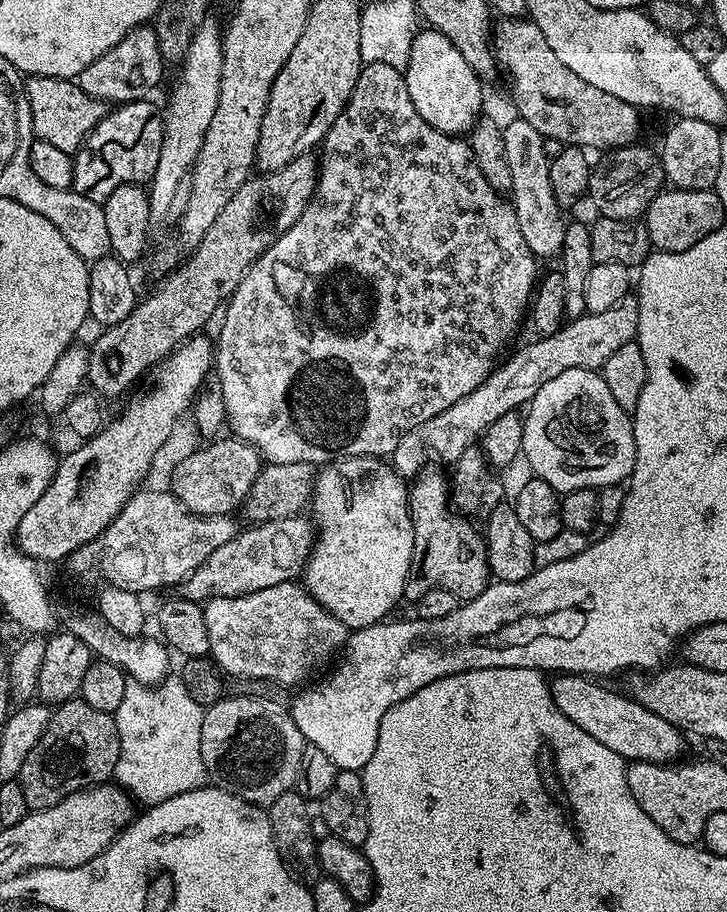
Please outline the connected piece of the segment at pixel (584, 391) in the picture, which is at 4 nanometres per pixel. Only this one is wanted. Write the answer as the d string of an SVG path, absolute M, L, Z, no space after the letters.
M590 368L566 370L558 374L558 378L550 378L550 382L546 382L546 386L542 386L538 394L534 394L531 404L527 405L522 456L528 459L529 466L536 471L533 473L539 479L561 494L579 488L599 490L608 484L627 481L636 461L631 415L618 406L614 394L610 394L610 386L606 386L599 371Z

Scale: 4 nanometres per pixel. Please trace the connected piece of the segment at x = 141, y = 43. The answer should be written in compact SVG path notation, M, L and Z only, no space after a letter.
M141 26L130 30L118 46L106 50L102 58L90 62L86 70L82 70L78 77L78 83L82 91L90 94L90 98L111 102L119 106L130 100L139 100L149 95L151 88L156 88L160 84L160 79L164 76L166 62L158 50L158 38L155 27Z

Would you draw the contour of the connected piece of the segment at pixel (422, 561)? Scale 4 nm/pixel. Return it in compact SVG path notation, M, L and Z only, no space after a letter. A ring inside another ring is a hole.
M432 466L425 467L411 481L408 494L408 509L412 515L412 525L414 526L414 554L412 555L412 571L408 573L408 581L404 587L403 599L409 602L420 600L424 591L429 588L441 588L450 590L461 601L472 600L478 594L482 594L490 583L490 573L488 571L488 542L483 531L480 532L471 524L467 515L450 508L450 484L440 472L435 472Z

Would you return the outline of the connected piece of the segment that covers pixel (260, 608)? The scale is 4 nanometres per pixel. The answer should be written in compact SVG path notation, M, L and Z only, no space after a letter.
M300 582L266 586L266 590L254 590L241 596L213 596L203 609L206 634L210 634L211 659L221 669L224 667L232 678L262 678L281 686L303 685L303 680L307 676L315 677L323 664L333 663L350 635L350 629L337 616L327 612Z

